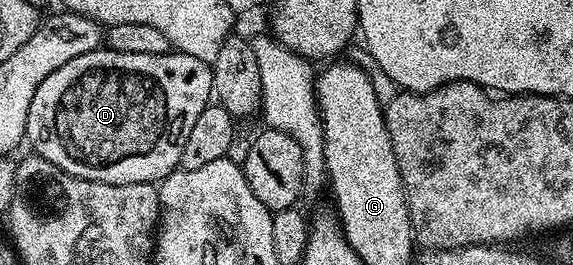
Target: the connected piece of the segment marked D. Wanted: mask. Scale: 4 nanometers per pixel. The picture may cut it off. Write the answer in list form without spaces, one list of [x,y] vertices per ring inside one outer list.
[[[100,48],[85,56],[77,56],[77,60],[69,60],[69,64],[61,64],[61,68],[57,68],[57,72],[53,72],[49,76],[45,76],[45,80],[41,80],[37,92],[33,92],[33,104],[29,104],[26,141],[29,146],[31,142],[30,149],[34,153],[49,160],[49,164],[57,164],[57,168],[69,172],[75,178],[84,178],[105,184],[121,184],[122,186],[138,182],[158,184],[169,177],[179,166],[181,148],[185,148],[185,140],[189,137],[189,131],[193,129],[197,116],[201,116],[201,112],[209,105],[212,98],[210,65],[193,56],[178,52],[149,56],[148,54],[126,54],[110,48]]]

